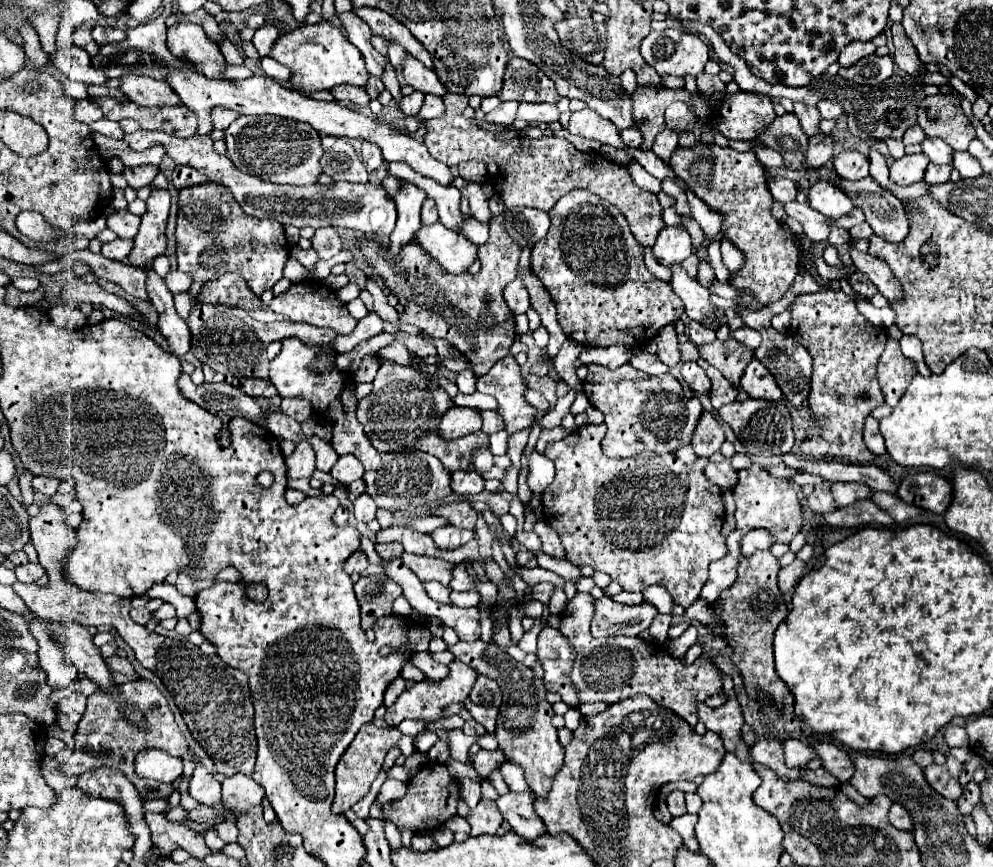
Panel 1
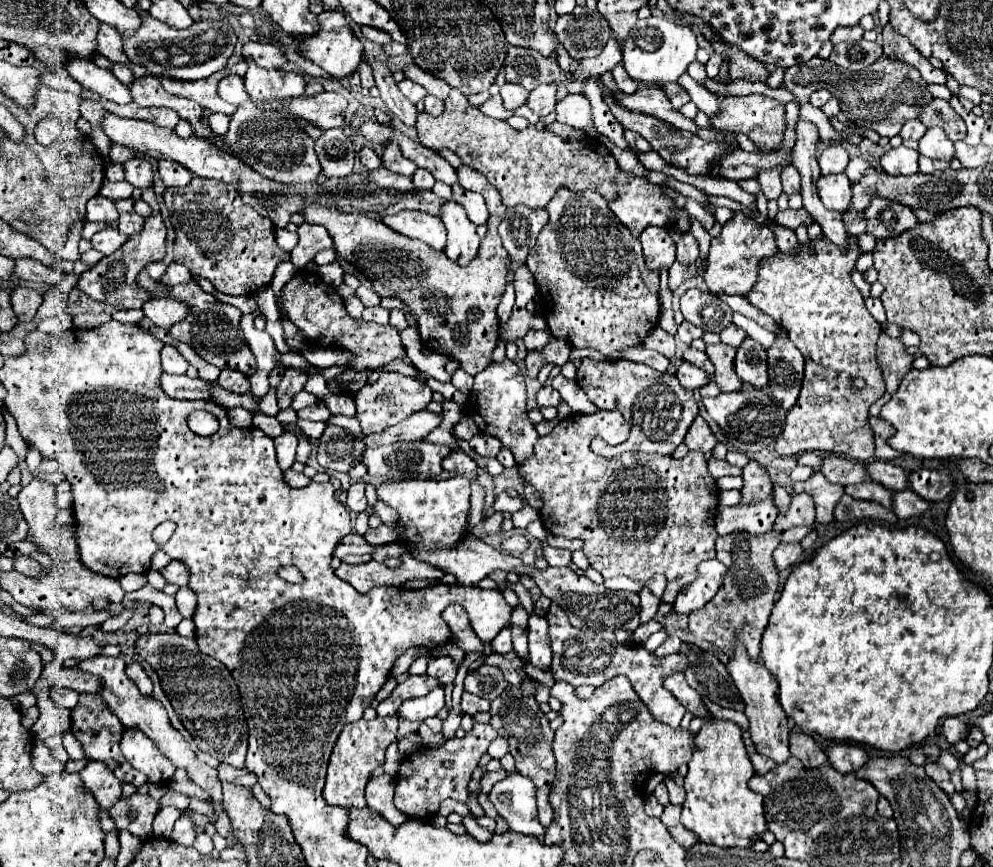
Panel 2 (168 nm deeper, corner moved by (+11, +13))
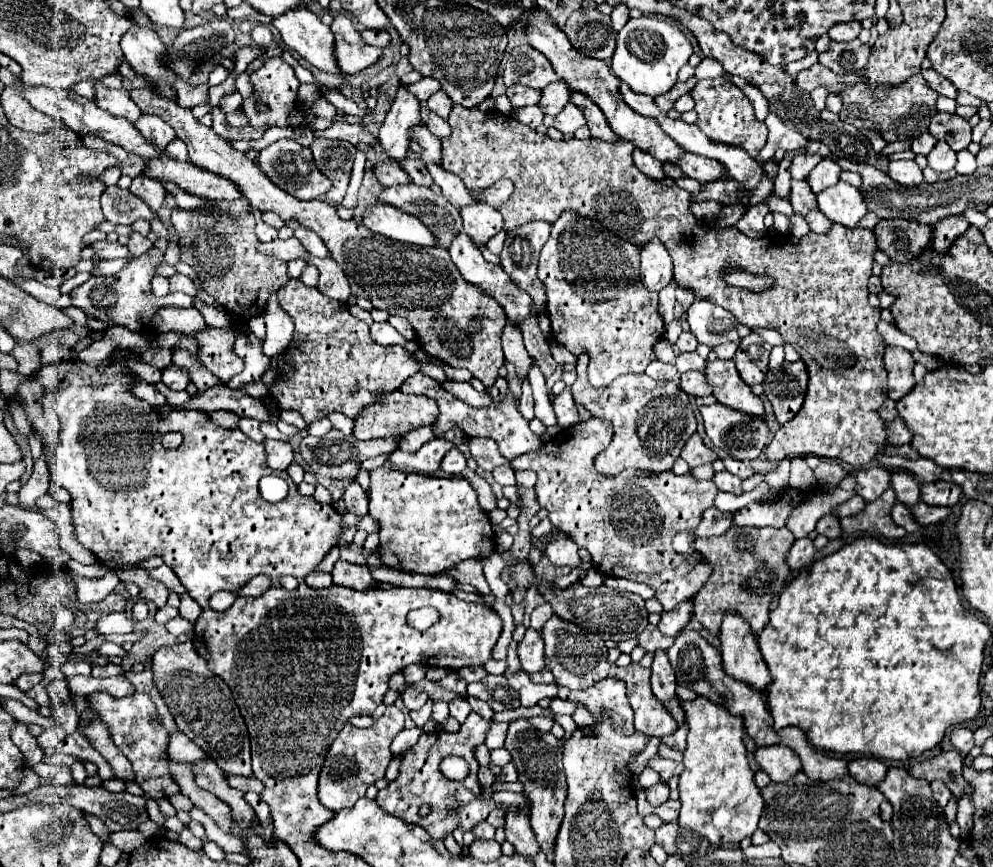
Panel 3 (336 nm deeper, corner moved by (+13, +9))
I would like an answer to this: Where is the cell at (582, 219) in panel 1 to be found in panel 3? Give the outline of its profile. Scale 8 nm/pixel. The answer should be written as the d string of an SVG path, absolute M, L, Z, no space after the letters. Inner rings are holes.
M570 209L554 221L552 235L542 247L538 279L544 283L554 339L576 357L588 353L588 379L594 387L604 387L624 373L642 373L654 359L654 345L664 333L664 321L658 315L658 293L648 291L640 281L640 247Z

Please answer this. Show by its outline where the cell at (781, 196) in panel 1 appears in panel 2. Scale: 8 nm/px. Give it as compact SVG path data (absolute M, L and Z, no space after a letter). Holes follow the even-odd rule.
M786 167L782 171L782 185L784 185L784 193L792 195L792 193L800 193L800 173L796 171L796 167Z

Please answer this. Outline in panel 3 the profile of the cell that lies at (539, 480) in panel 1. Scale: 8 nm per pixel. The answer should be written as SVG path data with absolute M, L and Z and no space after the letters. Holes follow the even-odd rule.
M414 373L412 377L408 377L402 387L400 387L402 393L420 393L420 395L426 395L430 399L434 399L440 407L440 419L432 425L434 429L434 435L440 437L444 431L448 431L448 427L460 427L468 437L490 437L498 443L498 449L500 453L506 457L506 459L514 459L518 455L524 455L528 451L534 451L538 447L542 447L542 439L538 435L534 435L528 427L528 421L522 417L522 413L518 411L518 399L512 397L512 393L508 391L506 397L500 401L500 403L490 403L486 407L470 407L466 405L464 401L448 395L432 377L424 375L424 373Z

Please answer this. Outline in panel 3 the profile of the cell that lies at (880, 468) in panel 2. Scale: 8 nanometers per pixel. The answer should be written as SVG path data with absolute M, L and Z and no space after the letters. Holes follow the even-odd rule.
M894 471L890 475L890 487L894 489L898 501L902 503L908 503L910 507L920 501L920 485L908 475L908 473L900 473L900 471Z

